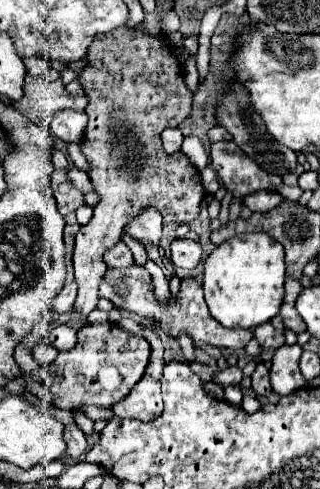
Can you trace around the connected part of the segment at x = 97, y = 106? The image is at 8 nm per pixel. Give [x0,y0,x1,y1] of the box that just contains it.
[73,27,205,319]

